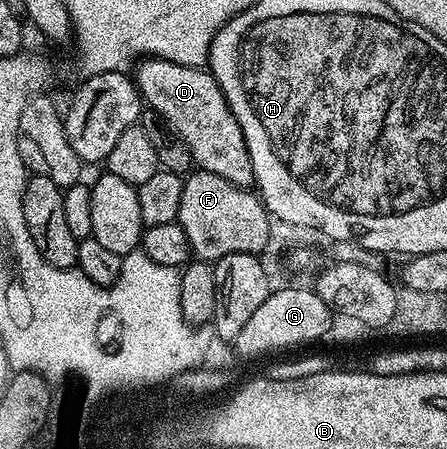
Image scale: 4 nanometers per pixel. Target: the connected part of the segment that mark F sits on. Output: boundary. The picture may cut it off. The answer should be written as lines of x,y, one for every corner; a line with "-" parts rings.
193,170
184,179
179,220
197,260
215,261
230,253
259,256
267,247
271,218
255,190
239,187
218,173

